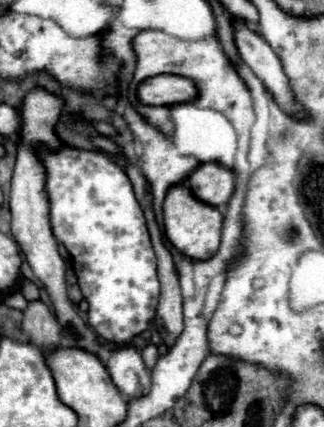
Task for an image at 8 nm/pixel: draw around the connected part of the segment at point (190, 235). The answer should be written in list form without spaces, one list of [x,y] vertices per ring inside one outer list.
[[[172,185],[166,193],[164,201],[164,229],[166,237],[172,245],[176,245],[186,257],[212,257],[220,245],[220,231],[222,231],[222,213],[218,207],[212,207],[200,199],[194,197],[194,193],[180,185]]]

